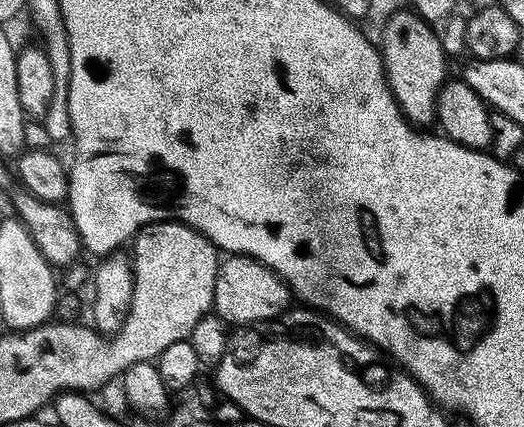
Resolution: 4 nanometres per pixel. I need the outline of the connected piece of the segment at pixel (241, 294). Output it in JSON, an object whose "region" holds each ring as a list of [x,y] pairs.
{"region":[[[226,254],[218,262],[212,314],[220,317],[230,328],[252,327],[268,319],[280,319],[290,310],[289,299],[289,286],[267,265],[246,255],[231,254]]]}

